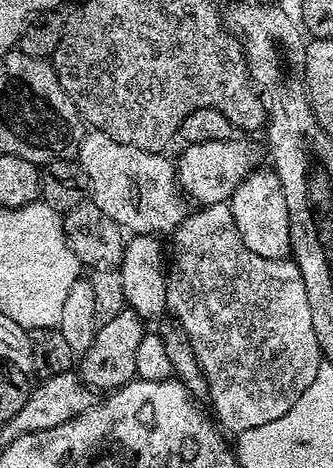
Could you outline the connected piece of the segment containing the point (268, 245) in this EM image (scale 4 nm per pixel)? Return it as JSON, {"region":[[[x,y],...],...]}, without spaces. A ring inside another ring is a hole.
{"region":[[[257,168],[237,186],[231,205],[233,219],[239,228],[239,236],[251,252],[264,258],[279,258],[288,255],[291,250],[291,227],[289,209],[283,196],[281,181],[272,169]]]}

